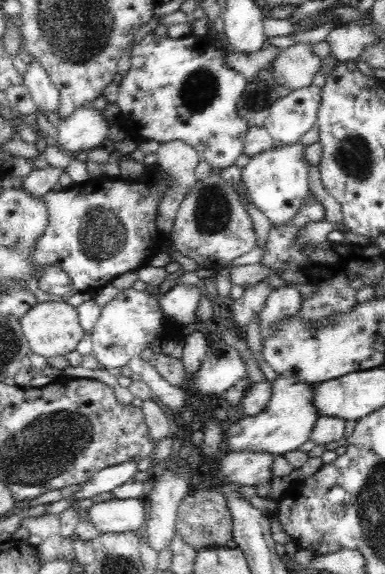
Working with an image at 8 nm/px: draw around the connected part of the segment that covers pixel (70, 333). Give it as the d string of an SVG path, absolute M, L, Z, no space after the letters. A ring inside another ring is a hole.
M67 302L39 303L27 311L20 319L20 324L28 339L31 353L36 353L47 359L57 357L57 355L66 356L75 351L77 344L86 334L78 318L78 309Z

